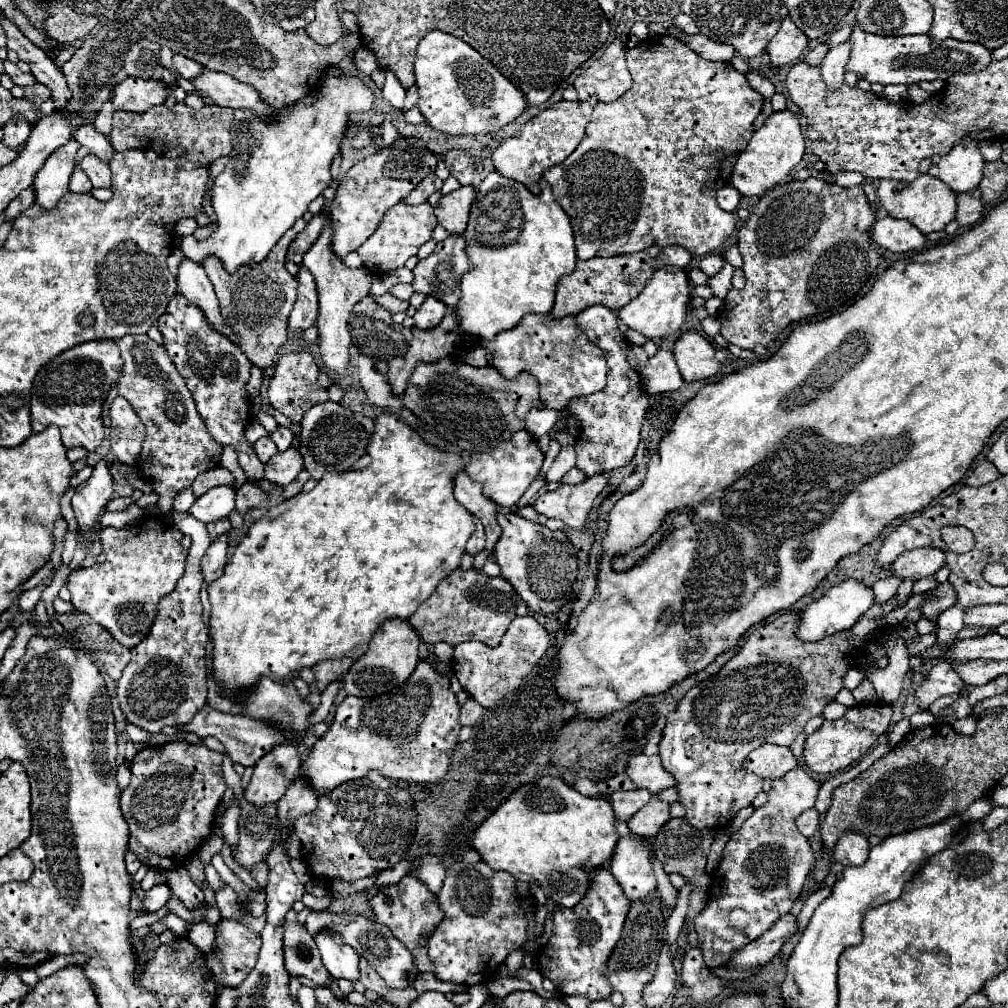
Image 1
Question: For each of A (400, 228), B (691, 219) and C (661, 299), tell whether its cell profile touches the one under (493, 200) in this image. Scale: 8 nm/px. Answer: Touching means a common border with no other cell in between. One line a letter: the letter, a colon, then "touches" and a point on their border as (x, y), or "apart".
A: apart
B: touches (564, 213)
C: apart

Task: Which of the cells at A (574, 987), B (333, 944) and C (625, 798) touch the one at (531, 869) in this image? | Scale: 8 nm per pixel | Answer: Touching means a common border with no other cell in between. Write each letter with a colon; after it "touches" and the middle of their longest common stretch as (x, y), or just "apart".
A: touches (587, 887)
B: apart
C: touches (612, 809)

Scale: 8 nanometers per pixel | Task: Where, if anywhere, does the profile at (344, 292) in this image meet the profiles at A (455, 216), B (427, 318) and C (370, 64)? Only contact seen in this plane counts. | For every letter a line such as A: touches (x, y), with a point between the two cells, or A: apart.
A: apart
B: apart
C: apart

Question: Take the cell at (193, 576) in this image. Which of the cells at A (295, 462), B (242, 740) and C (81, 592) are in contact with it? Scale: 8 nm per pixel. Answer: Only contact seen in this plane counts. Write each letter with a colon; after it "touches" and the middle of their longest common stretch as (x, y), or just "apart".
A: apart
B: touches (192, 718)
C: touches (160, 600)

